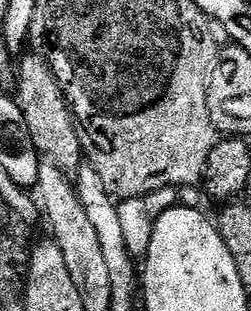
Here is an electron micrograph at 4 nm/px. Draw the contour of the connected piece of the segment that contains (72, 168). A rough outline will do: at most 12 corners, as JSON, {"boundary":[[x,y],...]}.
{"boundary":[[40,53],[18,61],[23,122],[40,157],[66,176],[82,135]]}

